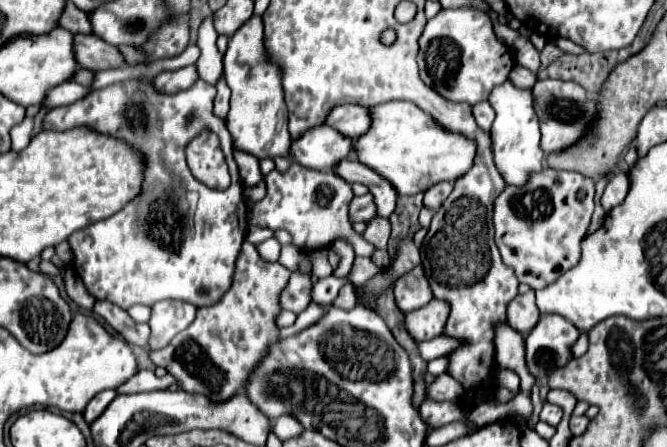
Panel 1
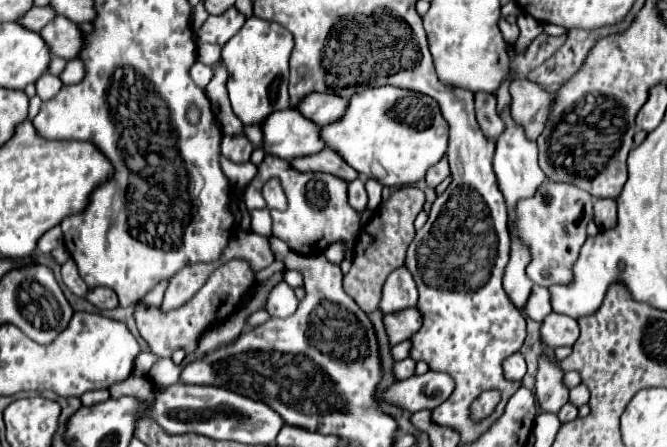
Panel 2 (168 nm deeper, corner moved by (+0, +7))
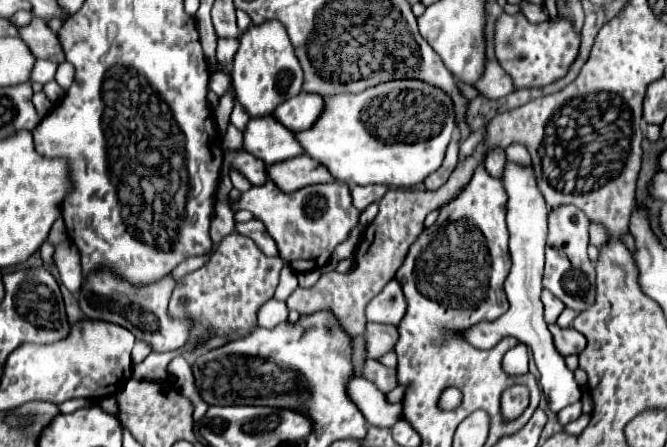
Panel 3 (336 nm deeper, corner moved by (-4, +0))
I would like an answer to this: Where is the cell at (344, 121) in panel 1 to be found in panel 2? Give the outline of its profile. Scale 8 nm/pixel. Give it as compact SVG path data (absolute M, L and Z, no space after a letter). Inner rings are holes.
M313 93L313 95L307 95L297 105L297 111L301 111L307 119L323 127L327 123L335 123L337 119L341 119L347 111L347 105L349 101L343 97L329 95L329 93Z

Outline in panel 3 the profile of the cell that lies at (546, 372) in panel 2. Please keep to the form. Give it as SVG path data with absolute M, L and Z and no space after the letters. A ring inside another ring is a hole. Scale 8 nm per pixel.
M505 166L503 174L503 186L509 196L509 212L507 212L507 226L509 226L509 250L511 250L511 272L505 282L505 292L509 298L511 308L493 322L479 322L473 328L465 330L461 334L463 340L467 340L475 348L493 348L499 338L503 336L515 336L519 342L527 344L531 348L535 364L539 368L539 384L547 398L547 404L553 412L559 412L561 408L579 402L581 400L581 388L573 378L573 372L565 366L565 358L555 350L551 332L547 330L547 324L543 320L543 302L541 302L541 278L543 278L543 260L545 260L545 240L547 240L547 206L545 198L541 198L541 192L537 192L537 184L533 182L533 170L523 166Z

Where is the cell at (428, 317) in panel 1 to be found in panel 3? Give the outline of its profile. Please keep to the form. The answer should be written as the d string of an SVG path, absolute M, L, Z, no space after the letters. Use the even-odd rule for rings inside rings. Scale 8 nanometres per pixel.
M369 322L365 326L365 358L379 358L397 342L397 326L381 326Z

